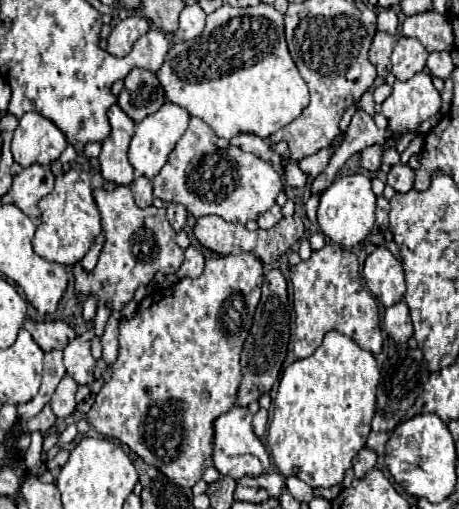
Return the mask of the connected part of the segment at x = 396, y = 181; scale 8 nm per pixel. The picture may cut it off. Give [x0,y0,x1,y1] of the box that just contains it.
[388,164,414,194]

